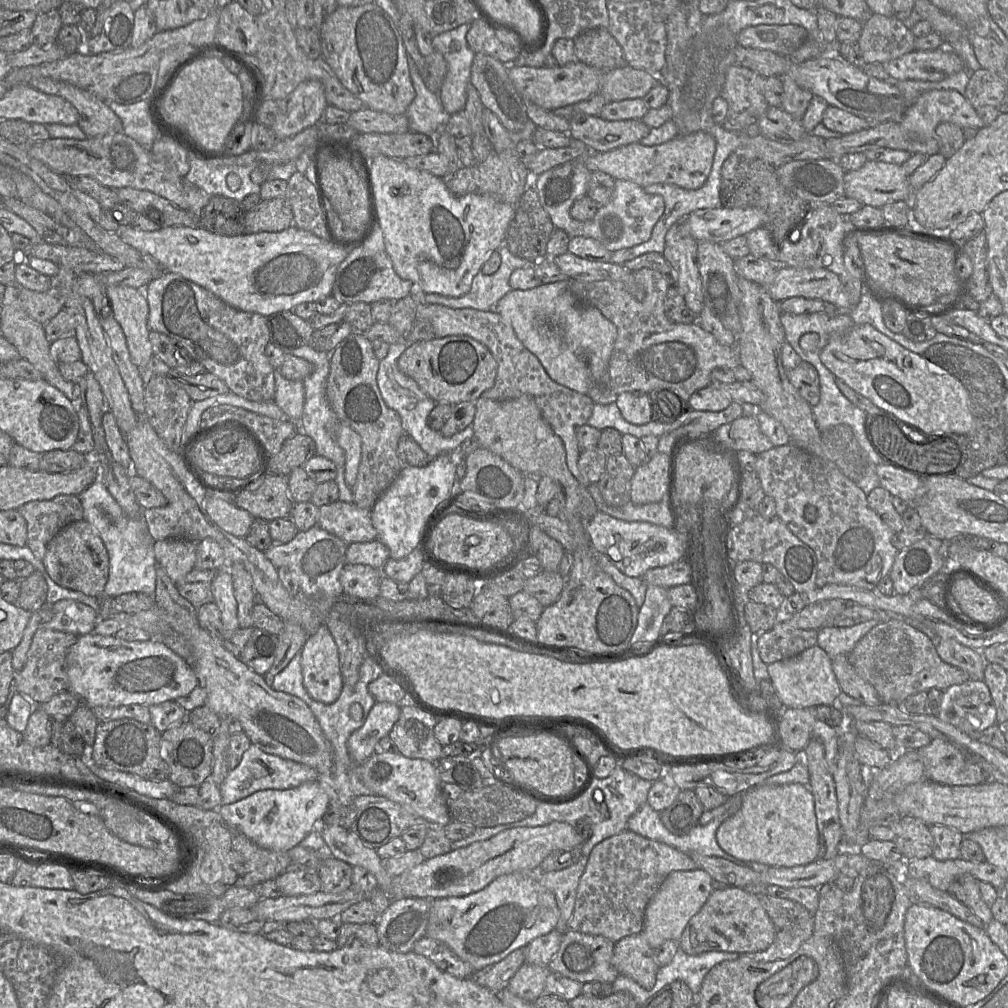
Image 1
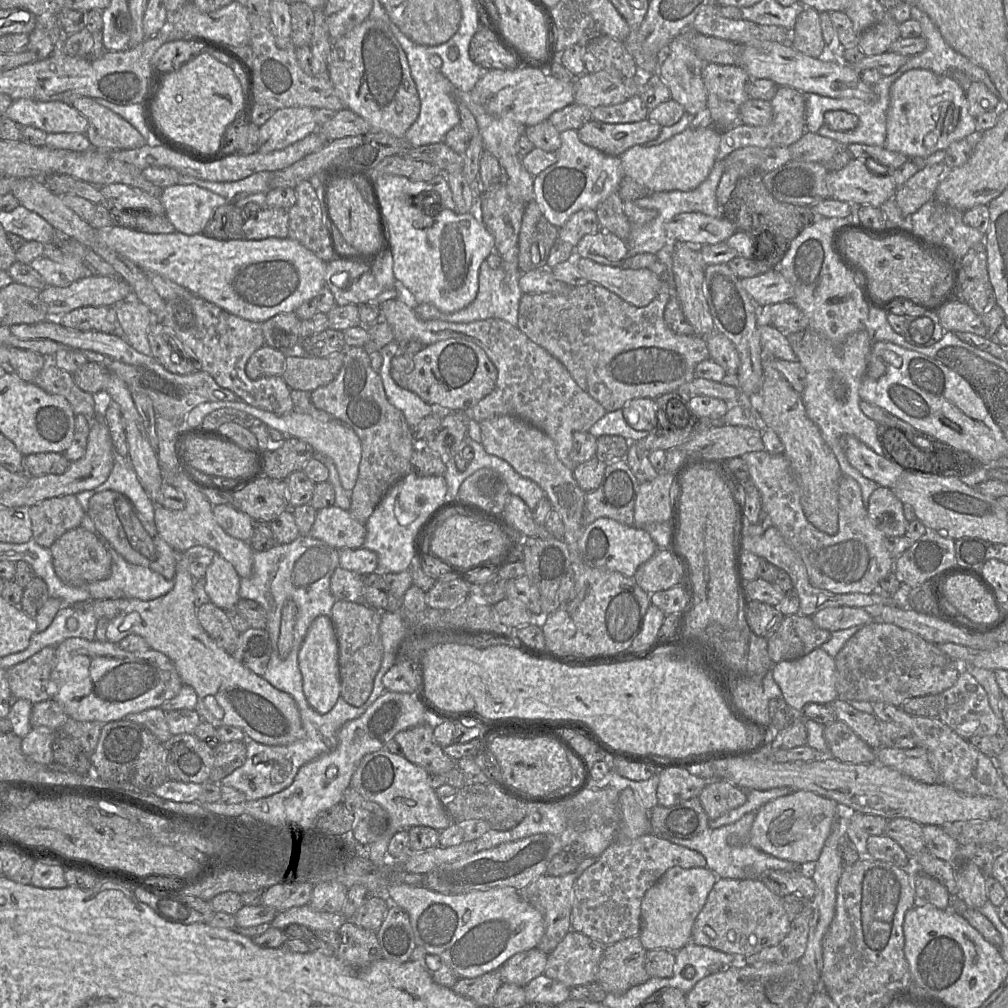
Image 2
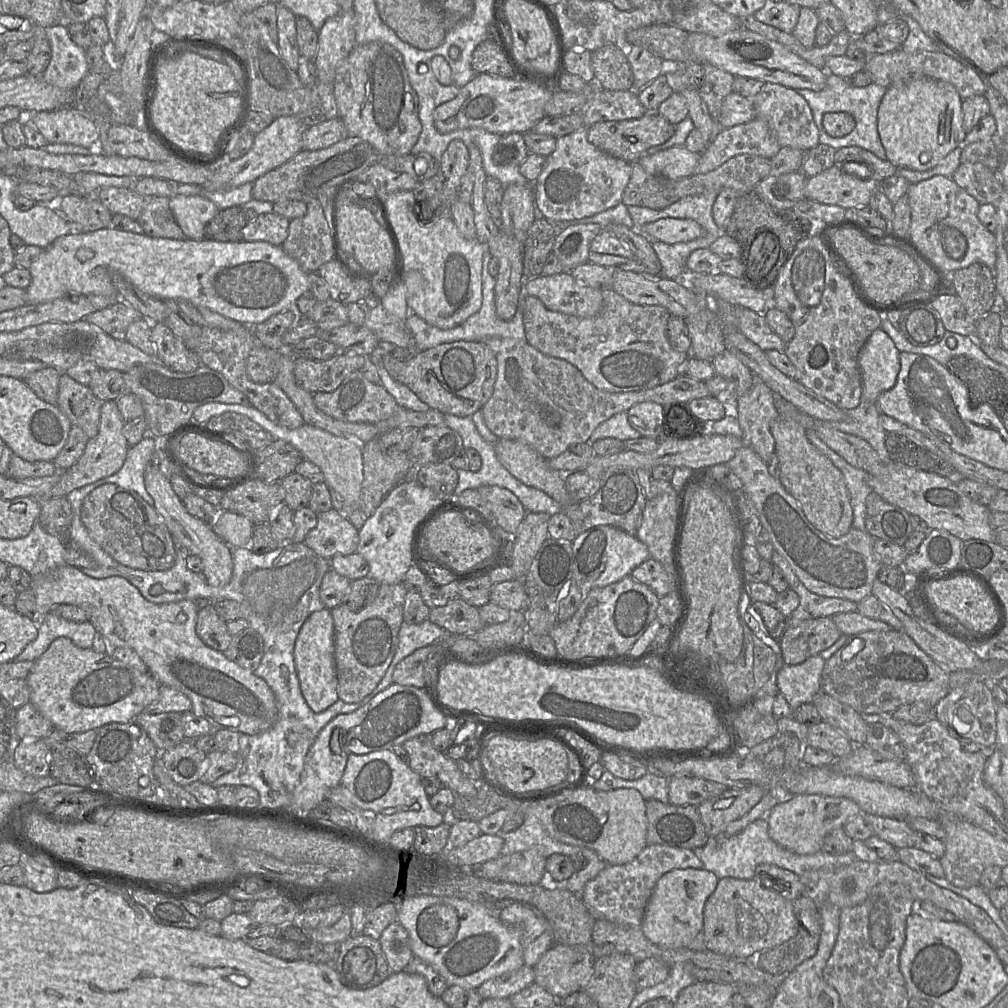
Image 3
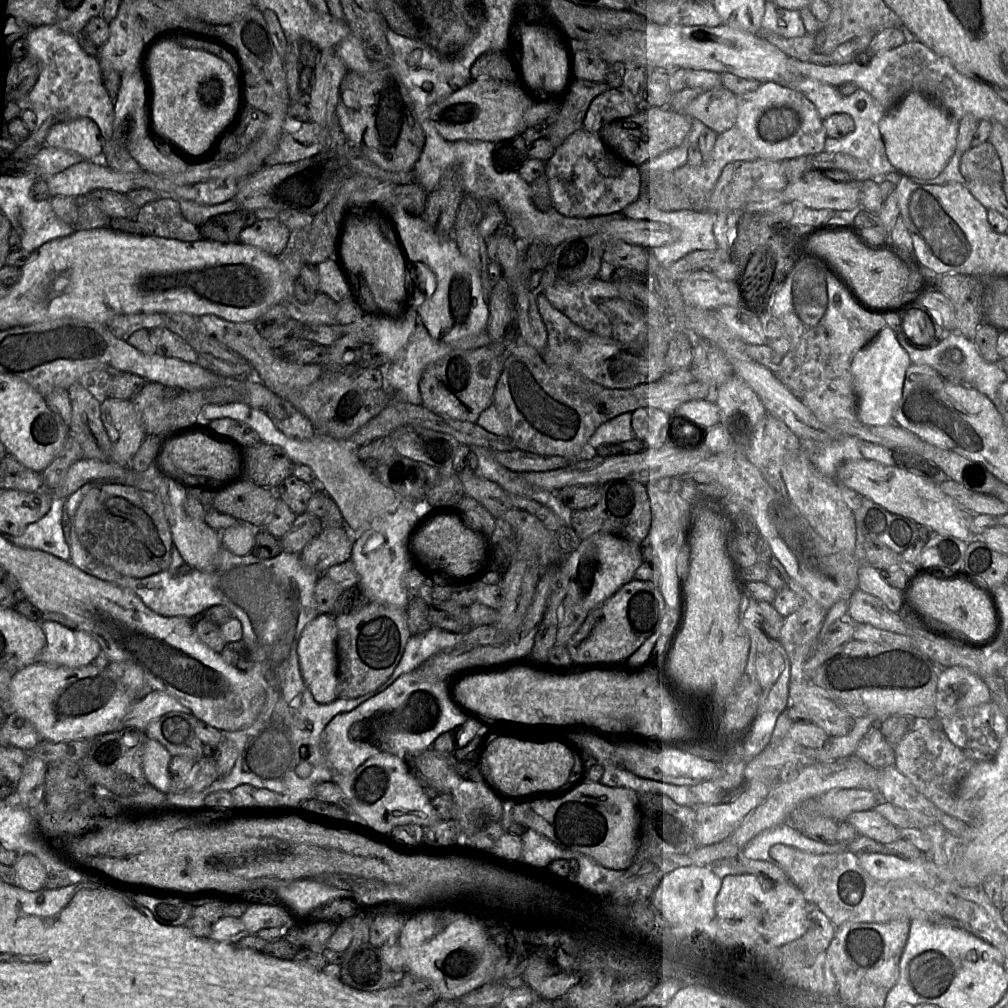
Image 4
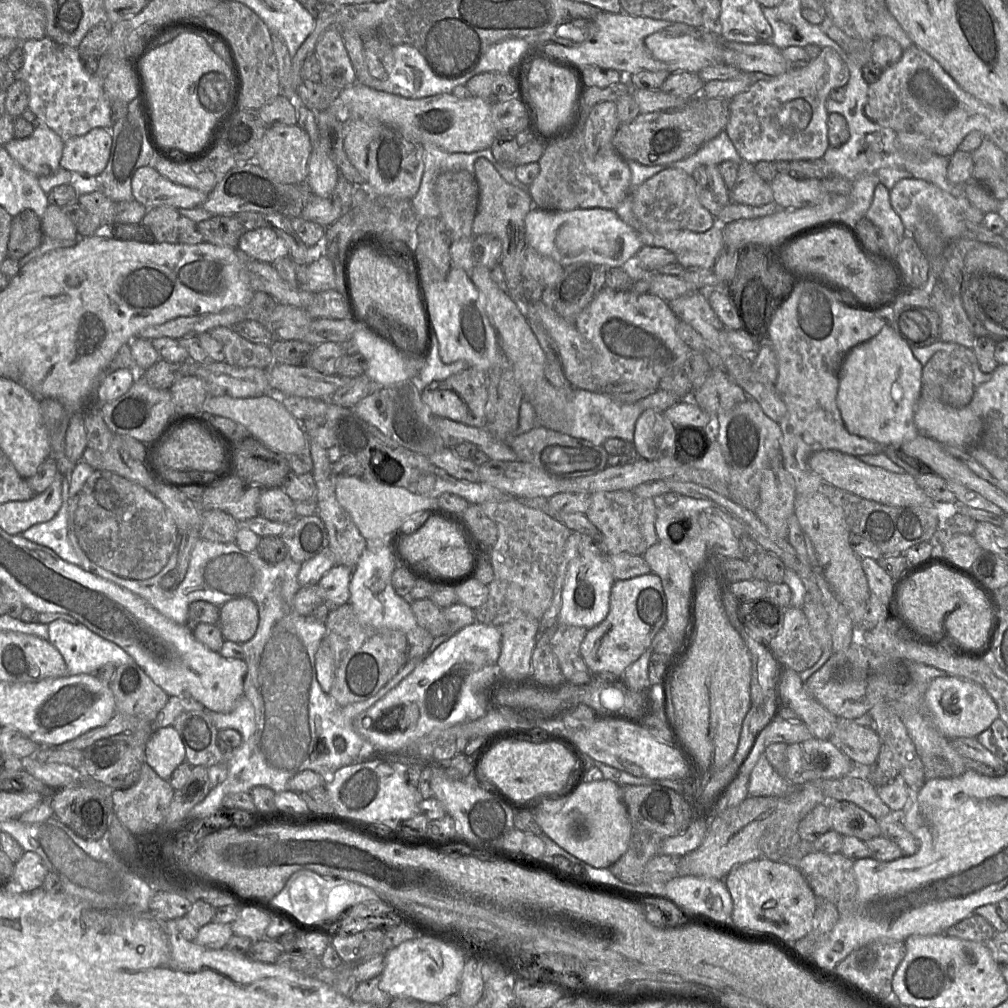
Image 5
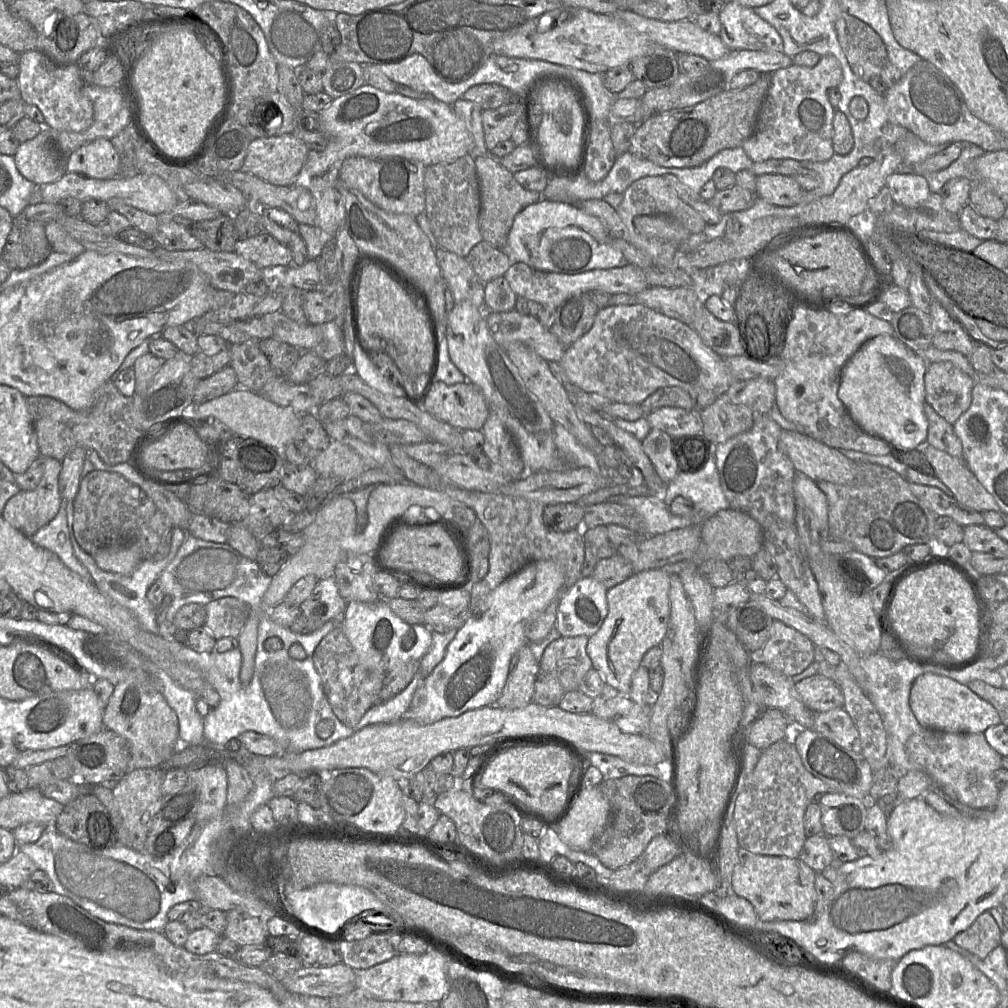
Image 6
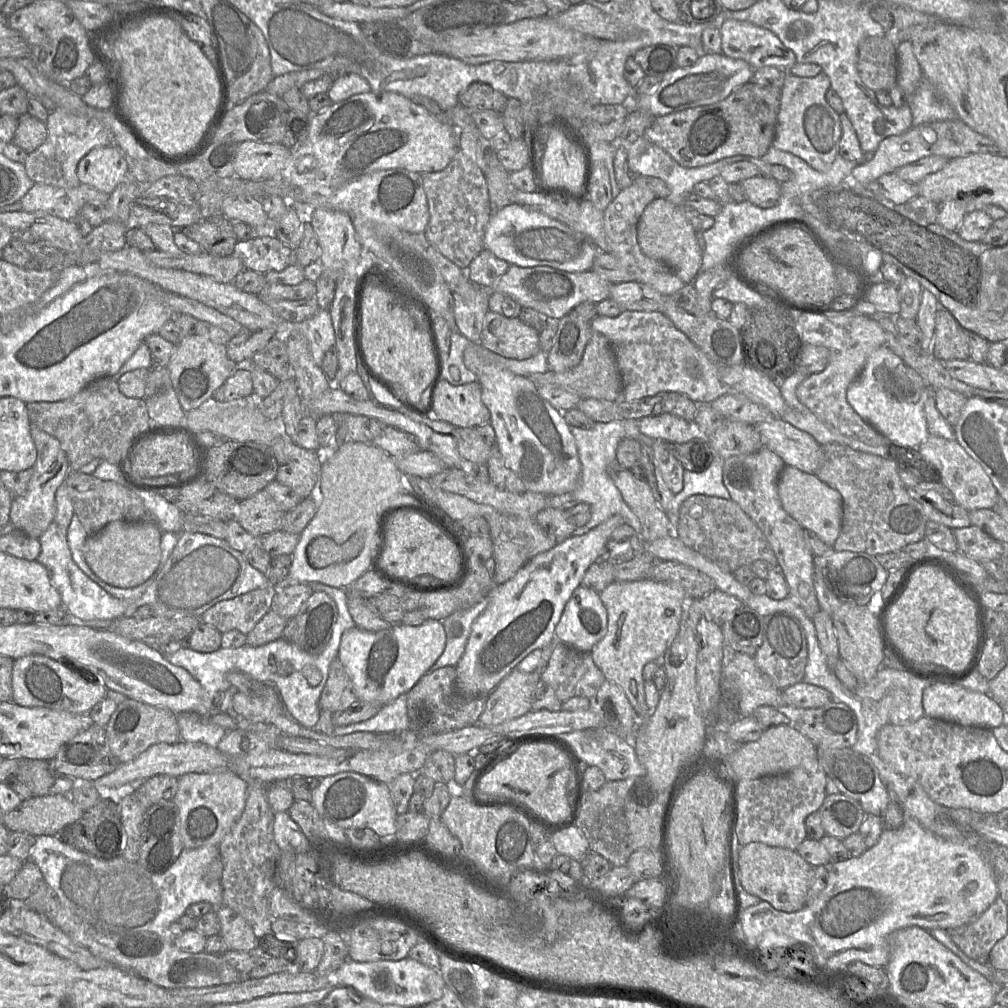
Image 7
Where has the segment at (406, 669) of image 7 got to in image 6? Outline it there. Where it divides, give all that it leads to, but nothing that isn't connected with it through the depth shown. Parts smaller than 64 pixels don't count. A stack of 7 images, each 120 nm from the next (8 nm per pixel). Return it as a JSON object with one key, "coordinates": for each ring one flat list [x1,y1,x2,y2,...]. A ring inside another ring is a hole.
{"coordinates":[[387,600,366,603,347,602,343,631,359,659,372,670,388,673,397,665,418,661,432,644,432,631,424,624,410,624,400,619,388,606]]}

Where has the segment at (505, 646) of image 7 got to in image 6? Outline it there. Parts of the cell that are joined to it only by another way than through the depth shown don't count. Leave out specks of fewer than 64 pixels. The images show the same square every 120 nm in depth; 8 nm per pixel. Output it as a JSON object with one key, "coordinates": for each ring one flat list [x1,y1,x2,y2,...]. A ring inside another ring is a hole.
{"coordinates":[[536,560,528,563,517,573,491,591,485,610,476,616,468,616,456,636,447,647,445,657,422,680,411,704,401,719,430,724,443,718,457,717,467,711,494,705,505,686,513,656,530,643,526,635,526,622,542,613,564,589,564,575,559,565,552,560]]}

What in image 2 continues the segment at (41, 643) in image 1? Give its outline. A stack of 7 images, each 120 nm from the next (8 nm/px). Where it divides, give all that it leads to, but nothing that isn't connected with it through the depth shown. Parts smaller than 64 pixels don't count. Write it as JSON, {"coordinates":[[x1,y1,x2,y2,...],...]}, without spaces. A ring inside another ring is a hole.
{"coordinates":[[48,646,6,670,11,694,32,704,54,699,57,685,51,679,56,646]]}

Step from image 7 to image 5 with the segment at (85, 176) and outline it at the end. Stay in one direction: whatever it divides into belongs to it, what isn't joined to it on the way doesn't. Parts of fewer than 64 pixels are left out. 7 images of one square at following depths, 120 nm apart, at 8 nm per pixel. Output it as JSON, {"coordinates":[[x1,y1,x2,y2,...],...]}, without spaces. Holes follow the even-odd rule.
{"coordinates":[[93,128,84,135,64,141,60,166,73,173,96,177,108,163,111,146,110,131,105,128]]}

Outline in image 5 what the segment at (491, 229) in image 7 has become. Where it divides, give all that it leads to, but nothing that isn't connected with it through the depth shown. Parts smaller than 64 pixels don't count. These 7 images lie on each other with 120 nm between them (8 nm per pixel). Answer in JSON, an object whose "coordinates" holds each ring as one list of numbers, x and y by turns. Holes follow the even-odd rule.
{"coordinates":[[533,207,526,215,525,237,528,246,539,254,552,258,565,267,575,263,591,263,606,269,624,266,635,257,644,244,638,233,623,222,614,210,606,208,576,208,568,211,551,211]]}

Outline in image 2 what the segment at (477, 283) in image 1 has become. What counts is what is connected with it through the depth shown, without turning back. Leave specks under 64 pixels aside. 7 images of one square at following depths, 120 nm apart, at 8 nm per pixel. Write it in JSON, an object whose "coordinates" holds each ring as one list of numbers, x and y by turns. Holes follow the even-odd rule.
{"coordinates":[[486,259,482,262,479,270,479,289,477,296,468,306,456,312,444,313,432,304,421,303,416,305,414,311,418,317,424,320,443,320,455,323,469,323,489,318,499,318,511,325,517,326,520,300,523,295,523,292,518,285,518,281,519,276,511,276,511,278,509,278,502,265,497,269,491,269]]}

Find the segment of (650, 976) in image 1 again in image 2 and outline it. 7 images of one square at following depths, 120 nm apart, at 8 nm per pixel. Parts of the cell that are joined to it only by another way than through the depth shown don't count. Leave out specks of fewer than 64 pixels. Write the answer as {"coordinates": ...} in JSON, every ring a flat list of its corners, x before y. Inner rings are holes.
{"coordinates":[[639,936,606,945,594,982,599,983,607,993,615,994,622,994,633,986,645,983,650,978,644,966,645,954,646,949,642,945]]}

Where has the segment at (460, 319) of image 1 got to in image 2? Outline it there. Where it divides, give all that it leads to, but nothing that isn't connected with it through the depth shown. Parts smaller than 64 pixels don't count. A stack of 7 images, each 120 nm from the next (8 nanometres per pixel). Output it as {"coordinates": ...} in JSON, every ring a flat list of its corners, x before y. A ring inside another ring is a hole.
{"coordinates":[[398,298,387,300,380,304,380,315,383,315,390,325,394,340,416,340,424,346,450,338,463,338,480,346,498,370,496,387,470,409,470,418,481,423,486,419,509,415,520,418,545,432,555,443,559,459,571,470,576,466,570,459,570,452,575,432,588,432,593,424,601,419,607,410,580,388,567,368,544,348,533,342,518,326,499,319,489,318,469,323,455,323,443,320,424,320,417,316,414,309]]}

